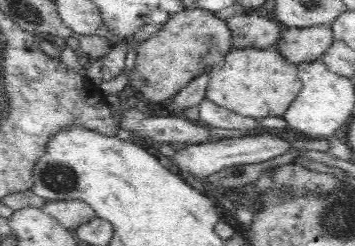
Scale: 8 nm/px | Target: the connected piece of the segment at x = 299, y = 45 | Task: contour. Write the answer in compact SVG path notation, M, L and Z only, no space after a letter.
M325 25L284 28L276 47L287 62L300 65L320 60L333 44L332 28Z

